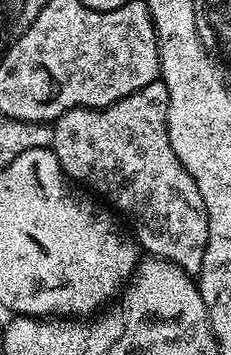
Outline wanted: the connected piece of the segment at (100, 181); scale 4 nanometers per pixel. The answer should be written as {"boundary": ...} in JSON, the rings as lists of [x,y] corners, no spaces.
{"boundary":[[[156,81],[137,89],[137,93],[129,93],[129,97],[121,97],[121,101],[108,107],[78,107],[66,111],[52,126],[53,141],[50,148],[68,180],[75,182],[76,179],[92,187],[96,196],[104,195],[112,203],[110,206],[131,222],[135,230],[134,238],[148,256],[169,261],[186,275],[195,277],[205,257],[209,221],[205,213],[205,201],[201,201],[201,193],[197,193],[193,177],[189,177],[181,161],[177,161],[173,145],[169,145],[168,113],[169,89],[165,89],[163,82]]]}

